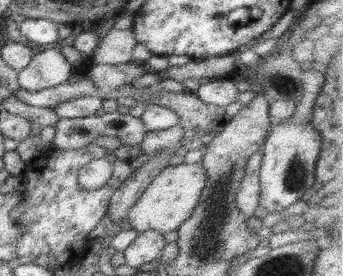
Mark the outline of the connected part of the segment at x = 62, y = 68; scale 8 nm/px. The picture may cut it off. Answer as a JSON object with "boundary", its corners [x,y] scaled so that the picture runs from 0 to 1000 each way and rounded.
{"boundary":[[[108,174],[93,221],[52,272],[58,322],[108,333],[204,290],[210,239],[169,174]]]}

